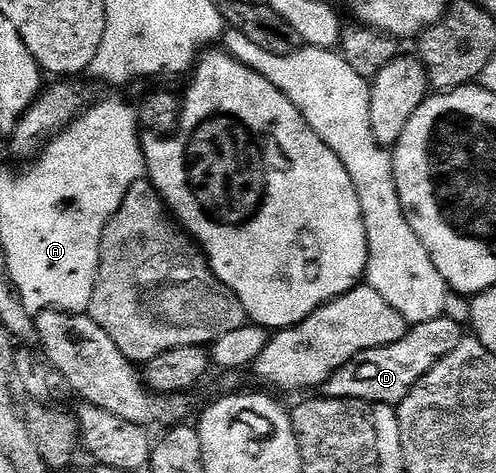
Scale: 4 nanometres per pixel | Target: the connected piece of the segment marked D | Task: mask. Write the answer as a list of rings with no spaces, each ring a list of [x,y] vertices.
[[[450,315],[438,316],[433,322],[416,324],[408,327],[405,338],[393,342],[389,346],[370,348],[357,354],[345,366],[341,366],[323,385],[322,395],[333,398],[349,398],[362,400],[368,406],[376,404],[400,405],[413,389],[445,358],[445,354],[457,350],[457,346],[465,339],[465,328],[455,320],[450,320]]]

